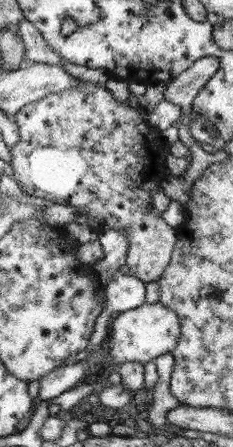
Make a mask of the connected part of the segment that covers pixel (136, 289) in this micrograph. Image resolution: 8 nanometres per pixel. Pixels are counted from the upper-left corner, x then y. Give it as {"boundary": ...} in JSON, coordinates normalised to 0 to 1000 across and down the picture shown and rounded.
{"boundary":[[[519,606],[494,609],[485,626],[446,644],[455,682],[425,698],[399,738],[373,761],[373,774],[330,790],[305,790],[275,812],[326,810],[373,801],[373,792],[455,756],[476,709],[515,698],[579,689],[618,676],[622,633]]]}

